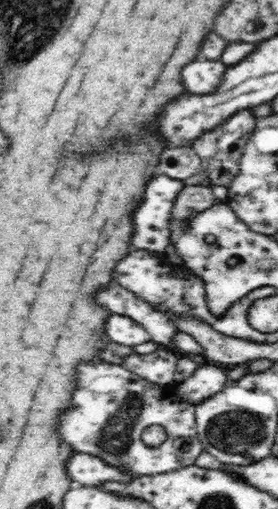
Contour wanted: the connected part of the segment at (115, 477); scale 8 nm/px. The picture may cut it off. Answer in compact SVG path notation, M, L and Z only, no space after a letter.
M74 454L68 460L66 470L68 470L70 478L80 482L82 486L98 486L104 482L130 484L133 481L131 472L108 466L108 464L104 464L104 460L100 460L96 456L88 456L88 454Z

